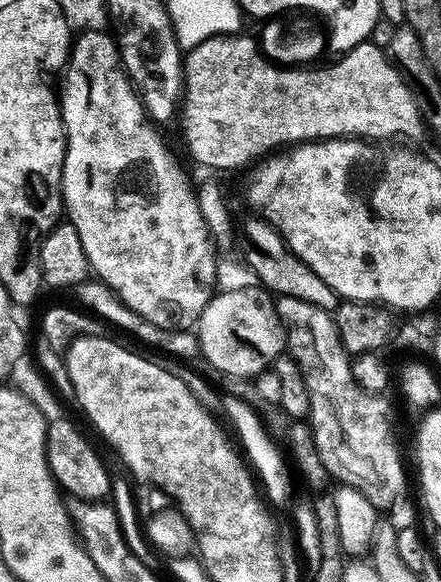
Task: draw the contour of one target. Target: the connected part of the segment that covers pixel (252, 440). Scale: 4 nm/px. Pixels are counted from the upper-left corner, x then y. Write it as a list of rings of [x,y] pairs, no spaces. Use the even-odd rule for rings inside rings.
[[[167,357],[162,360],[162,365],[166,371],[173,373],[173,377],[181,377],[181,381],[185,381],[185,385],[193,393],[193,397],[200,402],[203,407],[212,413],[219,413],[222,409],[227,414],[229,422],[235,426],[235,431],[241,438],[247,439],[247,444],[242,445],[241,451],[245,456],[246,462],[249,464],[254,478],[261,484],[261,491],[264,496],[268,495],[277,499],[279,497],[285,499],[291,493],[291,475],[287,472],[287,463],[283,460],[283,455],[279,452],[277,444],[271,440],[269,432],[263,428],[263,423],[254,415],[252,408],[248,406],[242,399],[236,397],[225,398],[224,392],[219,389],[214,389],[202,379],[195,371],[190,371],[188,364],[183,361],[176,361],[174,358]],[[223,399],[225,400],[223,403]],[[251,410],[251,411],[250,411]],[[263,482],[263,483],[262,483]]]

